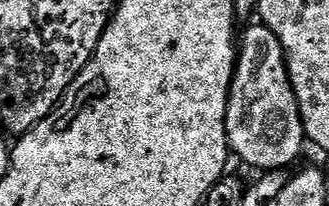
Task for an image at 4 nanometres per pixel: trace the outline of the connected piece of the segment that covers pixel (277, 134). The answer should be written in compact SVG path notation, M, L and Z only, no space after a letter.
M261 22L241 33L240 51L236 56L234 81L230 83L230 101L226 107L226 143L231 153L239 156L246 164L257 170L289 169L290 163L302 152L302 144L306 140L306 132L302 129L300 110L296 102L294 87L290 85L290 73L286 70L286 56L282 53L280 42L272 30L268 30Z

